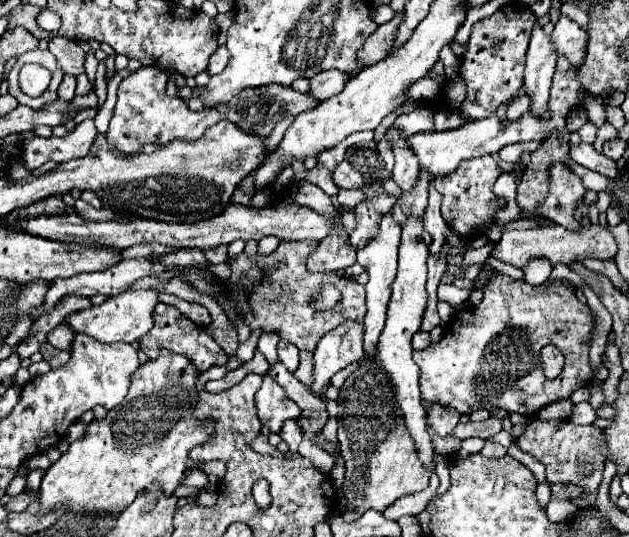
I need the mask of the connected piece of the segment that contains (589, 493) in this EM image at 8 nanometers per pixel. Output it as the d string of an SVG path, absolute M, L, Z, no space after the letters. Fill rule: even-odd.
M534 419L526 427L526 431L516 439L516 445L524 453L536 457L546 467L548 483L570 483L584 489L584 495L580 499L578 497L570 499L578 509L594 507L606 459L606 441L602 439L602 429L594 425L574 425L568 419L552 419L552 421Z

